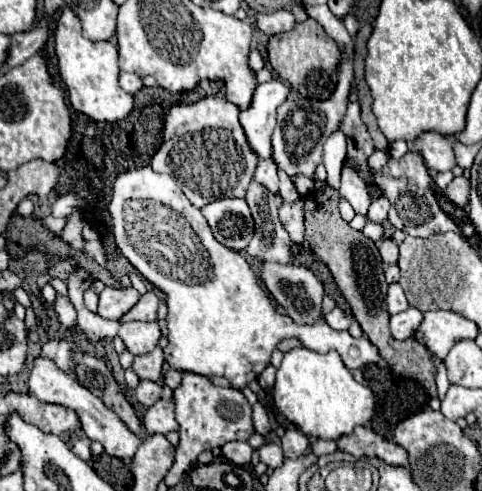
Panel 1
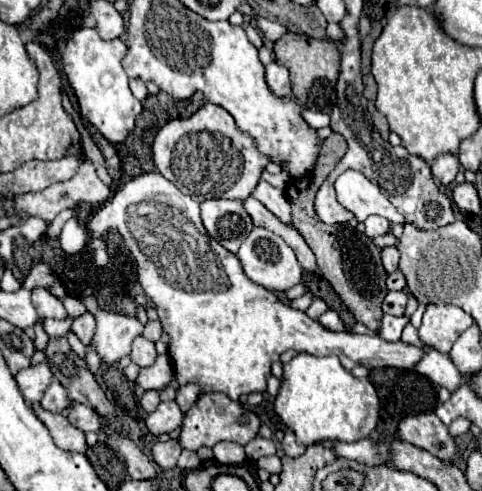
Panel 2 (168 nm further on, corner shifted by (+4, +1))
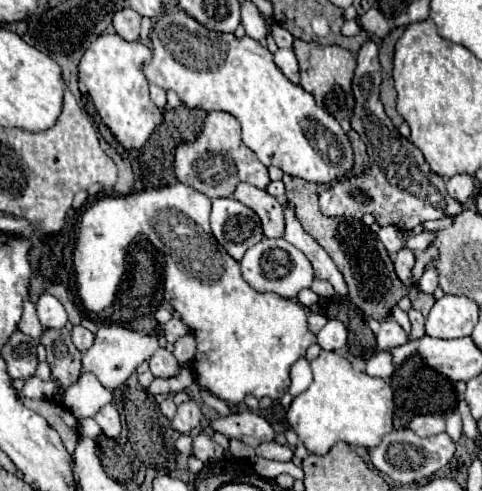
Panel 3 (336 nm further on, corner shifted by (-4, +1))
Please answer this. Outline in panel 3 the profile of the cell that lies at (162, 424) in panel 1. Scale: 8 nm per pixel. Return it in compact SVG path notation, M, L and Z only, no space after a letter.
M188 400L178 406L174 418L170 420L170 426L180 434L190 434L200 424L200 420L202 420L200 406L194 400Z

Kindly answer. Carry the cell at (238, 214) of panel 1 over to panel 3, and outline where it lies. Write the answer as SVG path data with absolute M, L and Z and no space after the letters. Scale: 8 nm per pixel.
M236 198L212 200L210 226L218 244L236 260L264 236L256 212Z

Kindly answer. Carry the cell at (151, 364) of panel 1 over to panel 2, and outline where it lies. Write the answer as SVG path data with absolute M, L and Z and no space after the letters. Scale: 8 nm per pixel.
M160 354L152 366L140 370L136 384L142 386L144 390L162 390L170 384L172 376L174 376L174 368L170 364L170 356Z

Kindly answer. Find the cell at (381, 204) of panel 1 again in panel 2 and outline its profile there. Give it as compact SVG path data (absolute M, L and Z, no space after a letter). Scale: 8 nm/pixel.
M368 216L364 220L366 224L366 236L368 238L376 238L376 236L382 236L390 230L390 222L386 218L380 218L380 216Z

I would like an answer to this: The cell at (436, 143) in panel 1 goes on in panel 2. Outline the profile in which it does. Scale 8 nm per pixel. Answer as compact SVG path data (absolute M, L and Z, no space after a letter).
M442 154L436 162L430 162L430 168L432 168L432 174L436 180L440 180L438 184L442 186L452 186L456 182L456 174L458 174L458 168L460 168L460 162L458 162L458 156L452 156L452 154Z

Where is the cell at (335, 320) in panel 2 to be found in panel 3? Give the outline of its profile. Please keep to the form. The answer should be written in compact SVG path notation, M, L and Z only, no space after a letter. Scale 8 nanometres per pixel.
M328 320L326 326L318 332L318 344L324 350L340 350L346 346L348 330L340 320Z

